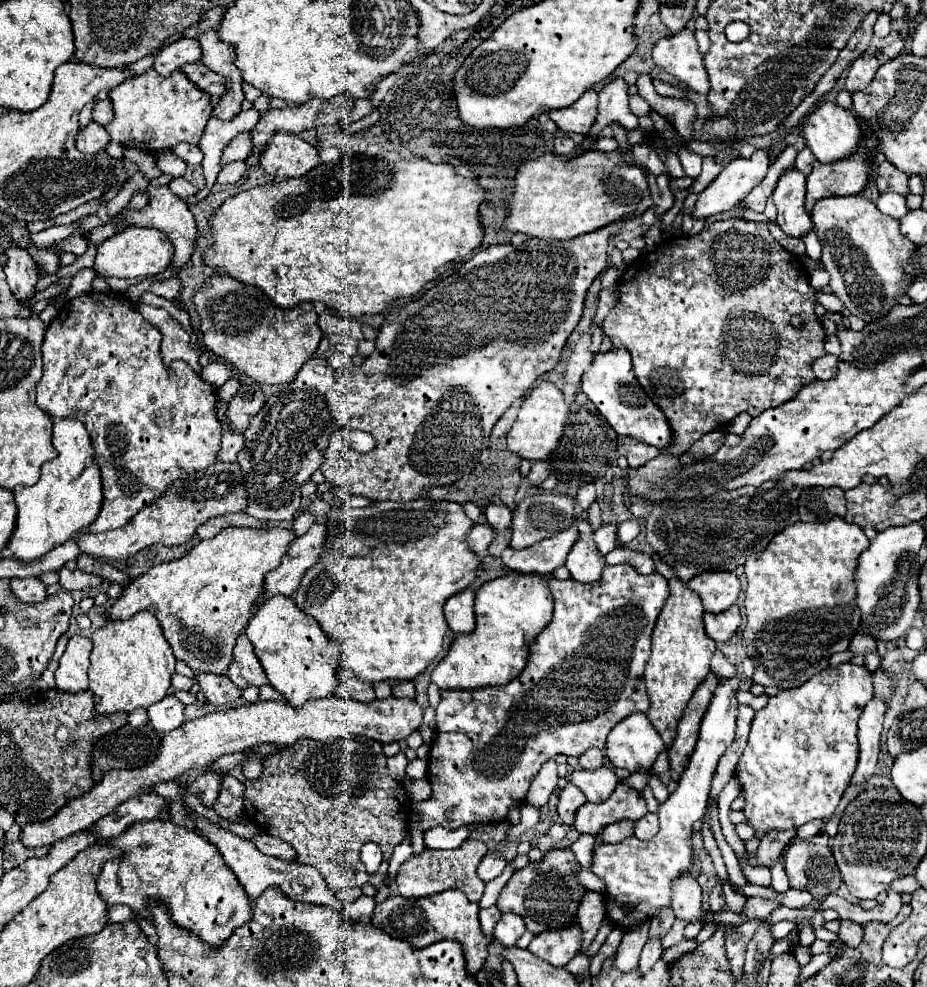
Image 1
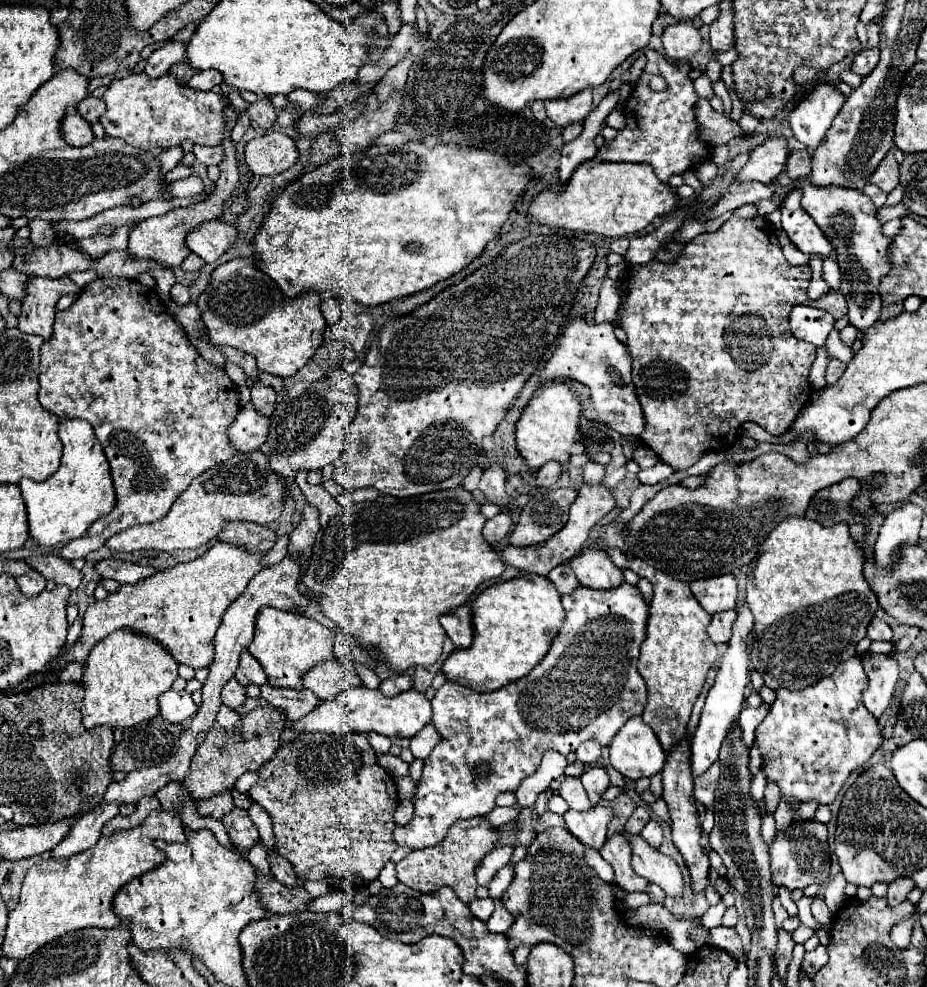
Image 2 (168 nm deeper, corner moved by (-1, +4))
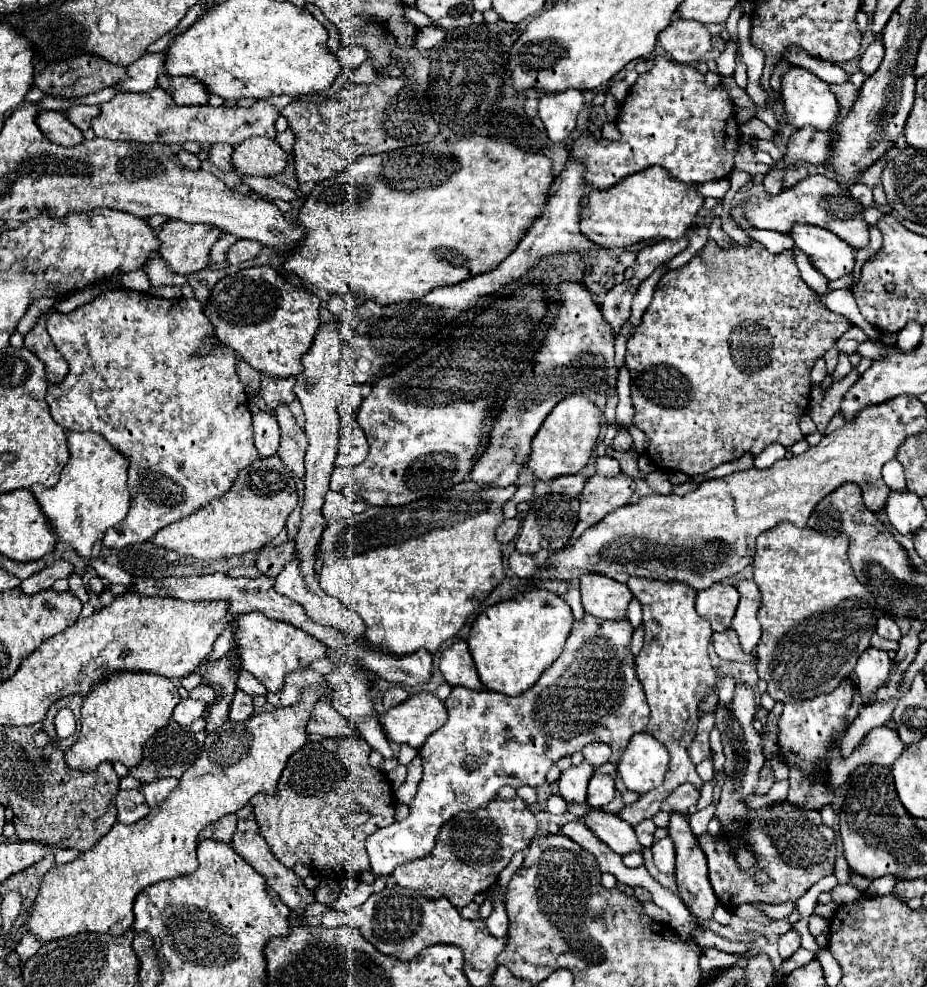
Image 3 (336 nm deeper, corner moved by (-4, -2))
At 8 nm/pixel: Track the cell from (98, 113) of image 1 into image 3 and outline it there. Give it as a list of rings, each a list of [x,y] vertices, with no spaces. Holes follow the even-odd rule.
[[[76,105],[72,109],[68,109],[66,117],[72,125],[76,125],[80,131],[88,131],[90,129],[90,121],[100,113],[98,105]]]

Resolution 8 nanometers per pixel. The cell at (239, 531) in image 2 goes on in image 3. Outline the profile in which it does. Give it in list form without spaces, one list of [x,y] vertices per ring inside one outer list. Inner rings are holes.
[[[288,541],[284,545],[278,547],[264,547],[256,559],[256,567],[266,575],[266,577],[276,577],[282,567],[286,567],[286,563],[290,563],[294,559],[296,553],[296,543]]]

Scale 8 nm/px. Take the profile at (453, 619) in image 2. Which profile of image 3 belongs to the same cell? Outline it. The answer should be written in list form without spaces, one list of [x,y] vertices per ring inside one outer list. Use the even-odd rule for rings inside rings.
[[[456,641],[450,645],[442,657],[440,657],[440,671],[444,679],[454,687],[466,687],[472,691],[484,691],[486,687],[480,683],[480,677],[476,673],[472,655],[468,651],[466,641]]]

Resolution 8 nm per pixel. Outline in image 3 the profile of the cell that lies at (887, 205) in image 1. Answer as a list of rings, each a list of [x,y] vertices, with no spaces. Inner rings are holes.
[[[852,183],[852,185],[846,185],[846,191],[850,191],[850,195],[852,195],[854,199],[858,199],[864,207],[872,207],[872,205],[874,205],[870,187],[866,187],[866,185],[862,185],[862,183]]]

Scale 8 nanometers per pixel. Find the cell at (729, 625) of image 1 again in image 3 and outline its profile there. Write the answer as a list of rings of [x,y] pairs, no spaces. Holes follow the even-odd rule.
[[[726,629],[722,633],[714,633],[714,649],[716,655],[724,661],[738,661],[738,663],[746,663],[746,661],[756,661],[756,657],[752,653],[744,653],[740,643],[738,643],[738,635],[732,629]]]

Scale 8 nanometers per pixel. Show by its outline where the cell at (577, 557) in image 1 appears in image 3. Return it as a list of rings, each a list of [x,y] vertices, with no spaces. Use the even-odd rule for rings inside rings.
[[[586,575],[580,579],[584,611],[598,619],[626,619],[632,593],[624,583],[604,575]]]

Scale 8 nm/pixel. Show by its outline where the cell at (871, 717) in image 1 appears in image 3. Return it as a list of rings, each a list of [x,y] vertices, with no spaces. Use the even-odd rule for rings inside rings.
[[[868,647],[860,659],[858,659],[858,665],[854,669],[854,679],[858,683],[858,689],[860,689],[860,695],[866,699],[866,697],[872,697],[876,693],[878,687],[882,687],[890,675],[890,657],[886,651],[882,649],[874,649],[874,647]]]

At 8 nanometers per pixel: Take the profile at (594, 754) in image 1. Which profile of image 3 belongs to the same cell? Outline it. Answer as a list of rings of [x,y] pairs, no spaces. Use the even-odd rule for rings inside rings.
[[[594,741],[594,743],[588,743],[588,745],[582,749],[582,753],[584,753],[584,759],[586,759],[588,763],[592,763],[594,767],[600,767],[600,765],[608,763],[612,751],[610,751],[610,747],[608,747],[606,743]]]

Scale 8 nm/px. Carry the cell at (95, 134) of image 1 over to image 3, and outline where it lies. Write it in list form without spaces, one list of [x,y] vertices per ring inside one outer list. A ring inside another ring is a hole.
[[[40,111],[38,119],[36,119],[40,131],[56,145],[62,147],[72,147],[84,141],[82,131],[78,131],[64,113],[60,111]]]

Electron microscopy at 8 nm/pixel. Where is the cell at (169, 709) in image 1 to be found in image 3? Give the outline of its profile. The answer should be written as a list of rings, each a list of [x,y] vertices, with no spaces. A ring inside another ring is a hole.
[[[188,697],[188,699],[182,699],[176,705],[172,719],[176,723],[180,723],[180,725],[190,725],[192,721],[200,719],[204,715],[204,711],[206,711],[206,703],[204,701],[194,701],[194,699]]]

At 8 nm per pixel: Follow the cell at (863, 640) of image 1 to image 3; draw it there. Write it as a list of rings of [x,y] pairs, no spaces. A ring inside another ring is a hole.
[[[882,617],[882,619],[878,619],[876,633],[878,633],[878,635],[882,635],[882,637],[886,637],[886,639],[894,639],[894,641],[898,641],[898,639],[902,637],[900,627],[898,627],[898,625],[896,625],[896,621],[894,621],[894,619],[890,619],[890,617]]]

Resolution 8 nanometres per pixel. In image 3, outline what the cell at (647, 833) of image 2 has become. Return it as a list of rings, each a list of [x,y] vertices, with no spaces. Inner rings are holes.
[[[664,837],[664,839],[656,841],[650,849],[652,849],[654,865],[658,867],[658,871],[662,871],[666,875],[672,875],[674,873],[674,859],[676,859],[672,839],[670,837]]]

